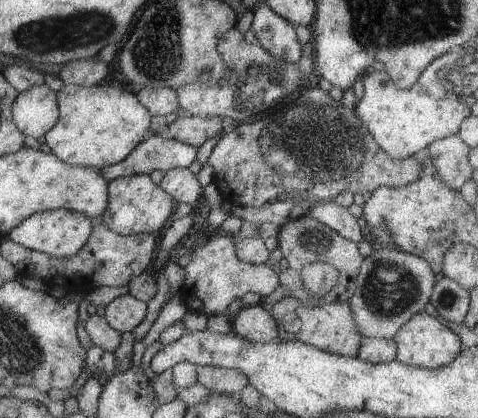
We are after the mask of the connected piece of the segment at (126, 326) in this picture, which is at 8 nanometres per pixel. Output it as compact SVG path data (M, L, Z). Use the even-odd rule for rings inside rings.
M129 294L115 297L104 307L107 324L120 333L131 332L146 313L146 304Z

